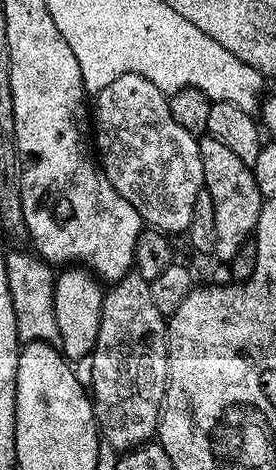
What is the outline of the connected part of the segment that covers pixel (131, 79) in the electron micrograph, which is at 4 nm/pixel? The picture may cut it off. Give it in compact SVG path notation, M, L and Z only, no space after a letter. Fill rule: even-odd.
M142 75L115 77L107 89L96 92L95 99L97 108L91 111L95 151L111 185L135 205L150 228L185 233L191 225L195 199L205 185L198 136L187 133L171 117L167 96Z

